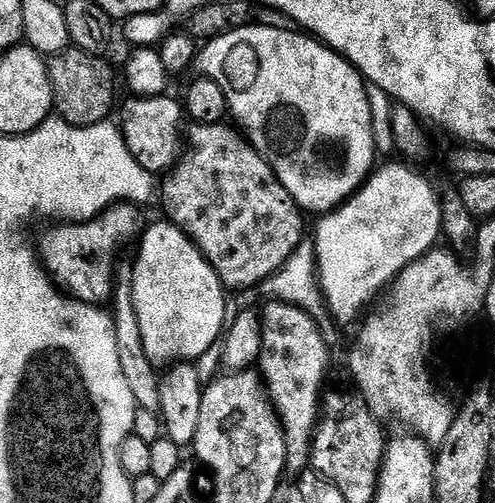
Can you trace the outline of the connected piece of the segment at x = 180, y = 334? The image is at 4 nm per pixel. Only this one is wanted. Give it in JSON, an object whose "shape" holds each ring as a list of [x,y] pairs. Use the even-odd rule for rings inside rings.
{"shape":[[[165,223],[165,225],[152,225],[143,230],[142,238],[144,242],[140,245],[140,254],[136,257],[136,270],[130,274],[132,282],[132,298],[134,299],[134,307],[138,315],[138,327],[142,331],[142,343],[144,350],[149,359],[152,360],[153,365],[157,367],[172,367],[177,363],[196,363],[199,357],[204,357],[212,349],[212,344],[221,340],[222,334],[226,329],[226,320],[224,321],[224,296],[226,290],[220,284],[220,277],[212,269],[211,263],[206,260],[203,253],[201,253],[198,246],[191,241],[184,232],[181,231],[176,225]]]}

